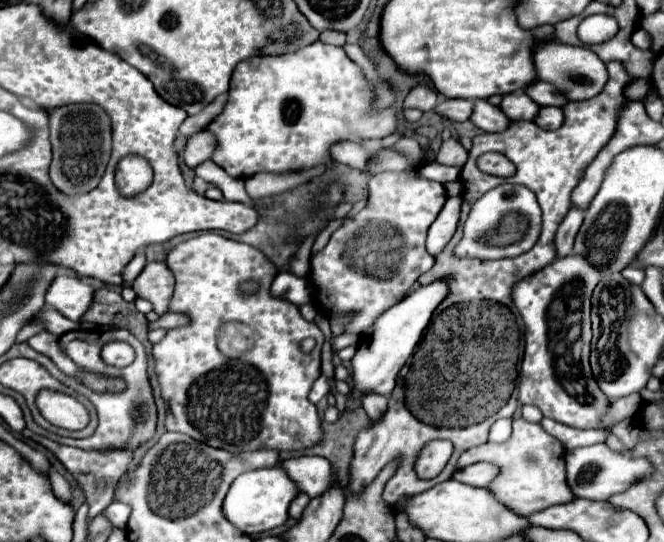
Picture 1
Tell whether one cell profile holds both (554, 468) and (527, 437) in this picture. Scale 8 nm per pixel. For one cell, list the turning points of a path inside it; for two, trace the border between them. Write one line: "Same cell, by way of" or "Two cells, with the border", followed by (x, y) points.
Same cell, by way of (541, 454)

